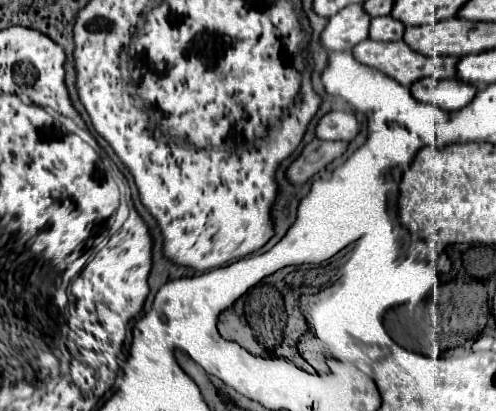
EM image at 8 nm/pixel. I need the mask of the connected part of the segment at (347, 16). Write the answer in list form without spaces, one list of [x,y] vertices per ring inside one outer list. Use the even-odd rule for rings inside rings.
[[[362,4],[346,6],[342,12],[328,18],[328,26],[322,32],[322,44],[328,50],[352,50],[356,44],[368,38],[370,14]]]

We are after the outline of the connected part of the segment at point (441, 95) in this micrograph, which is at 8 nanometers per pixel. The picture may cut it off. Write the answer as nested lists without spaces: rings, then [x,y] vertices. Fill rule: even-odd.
[[[422,78],[414,82],[414,86],[410,86],[410,92],[420,102],[428,102],[442,110],[452,112],[468,106],[478,94],[478,88],[458,78],[452,78],[452,80]]]

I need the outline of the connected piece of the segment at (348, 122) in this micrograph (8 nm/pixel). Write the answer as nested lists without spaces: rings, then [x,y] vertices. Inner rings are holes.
[[[332,110],[326,114],[318,126],[316,126],[316,136],[322,140],[354,140],[360,132],[360,120],[356,118],[354,112],[342,112],[342,110]]]

